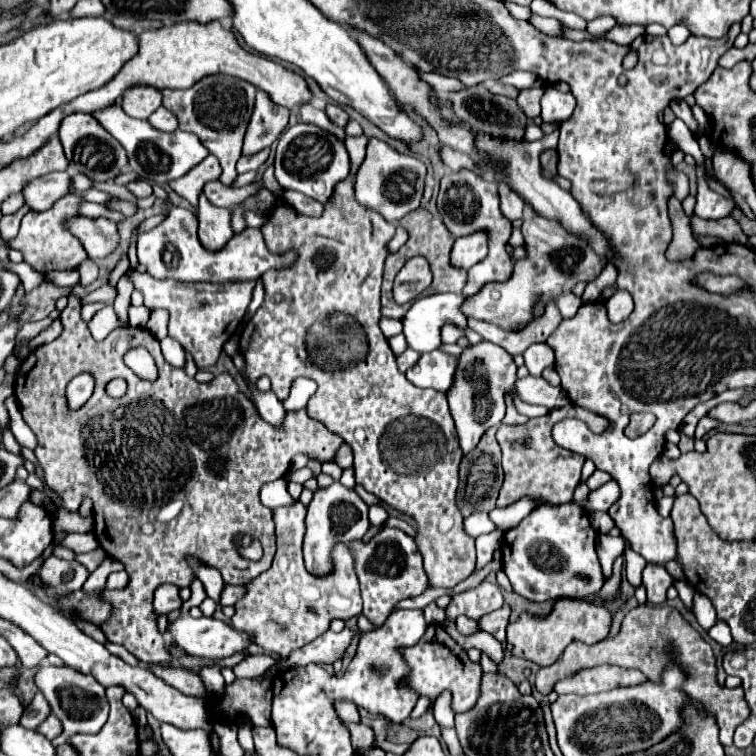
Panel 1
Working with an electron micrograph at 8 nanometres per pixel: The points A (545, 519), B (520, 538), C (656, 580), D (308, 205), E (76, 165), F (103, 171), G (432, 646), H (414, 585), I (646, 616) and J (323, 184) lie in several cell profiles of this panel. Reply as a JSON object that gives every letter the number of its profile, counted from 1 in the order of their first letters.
{"A":1,"B":1,"C":2,"D":3,"E":4,"F":4,"G":5,"H":6,"I":7,"J":8}

